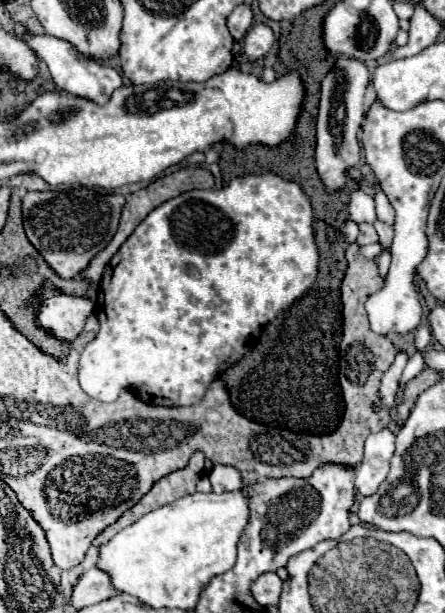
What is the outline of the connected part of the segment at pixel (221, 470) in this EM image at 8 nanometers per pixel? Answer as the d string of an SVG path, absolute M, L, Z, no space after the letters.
M214 465L212 473L210 473L210 481L212 481L214 493L242 489L240 471L236 467L232 467L232 465Z

